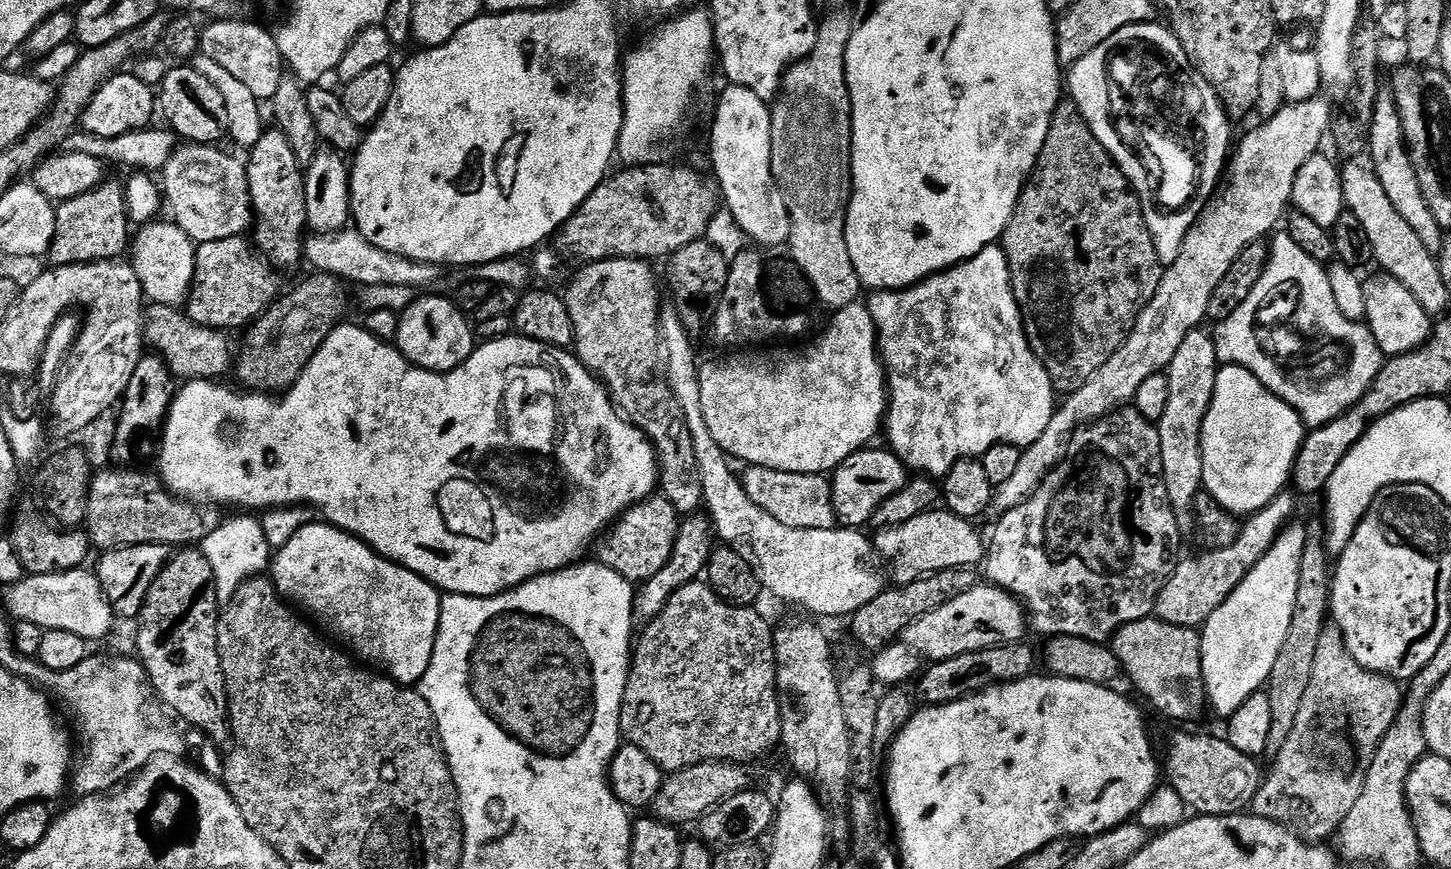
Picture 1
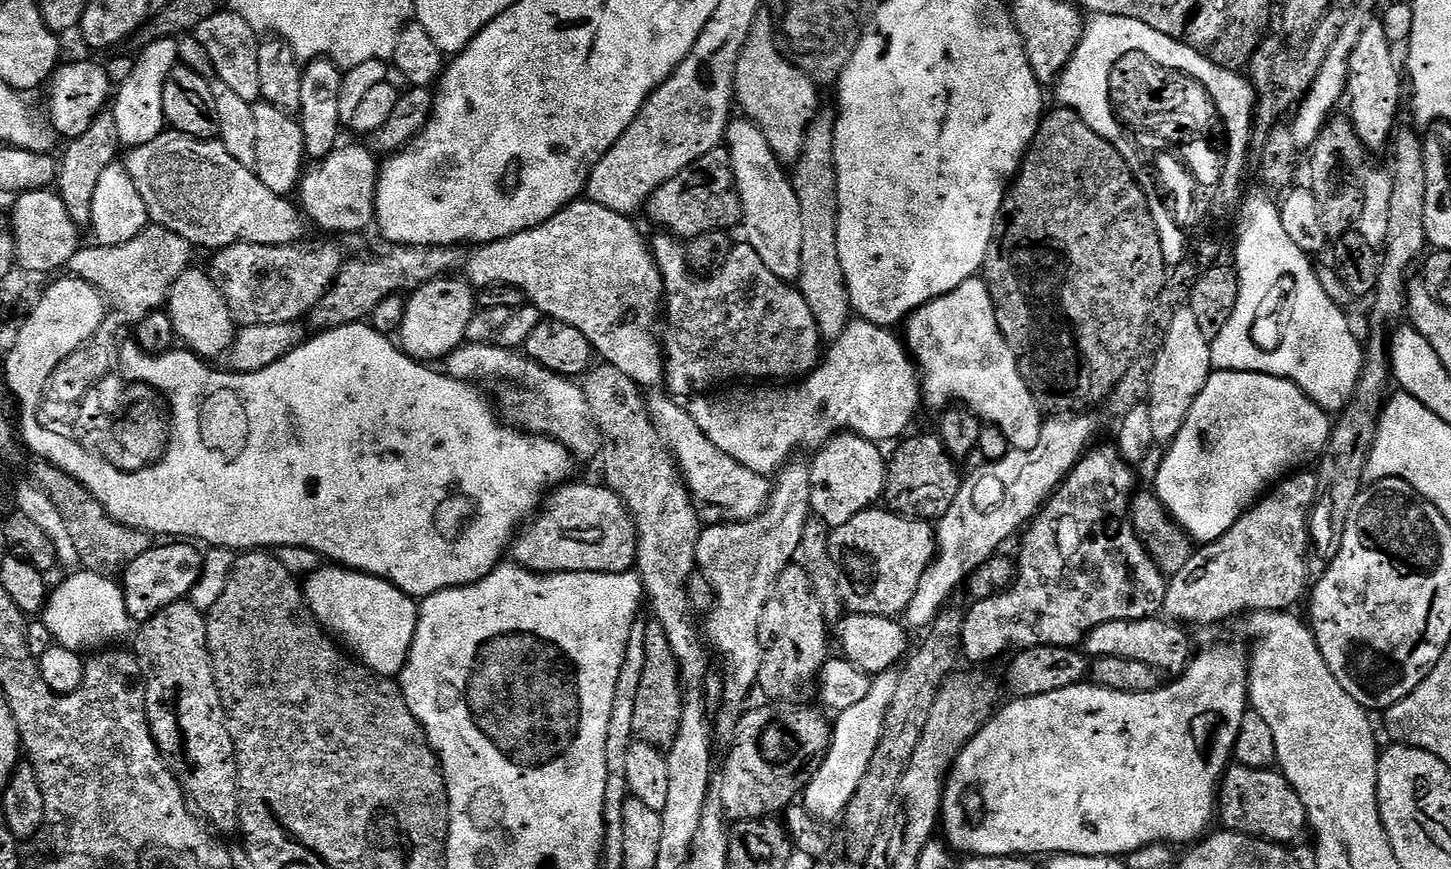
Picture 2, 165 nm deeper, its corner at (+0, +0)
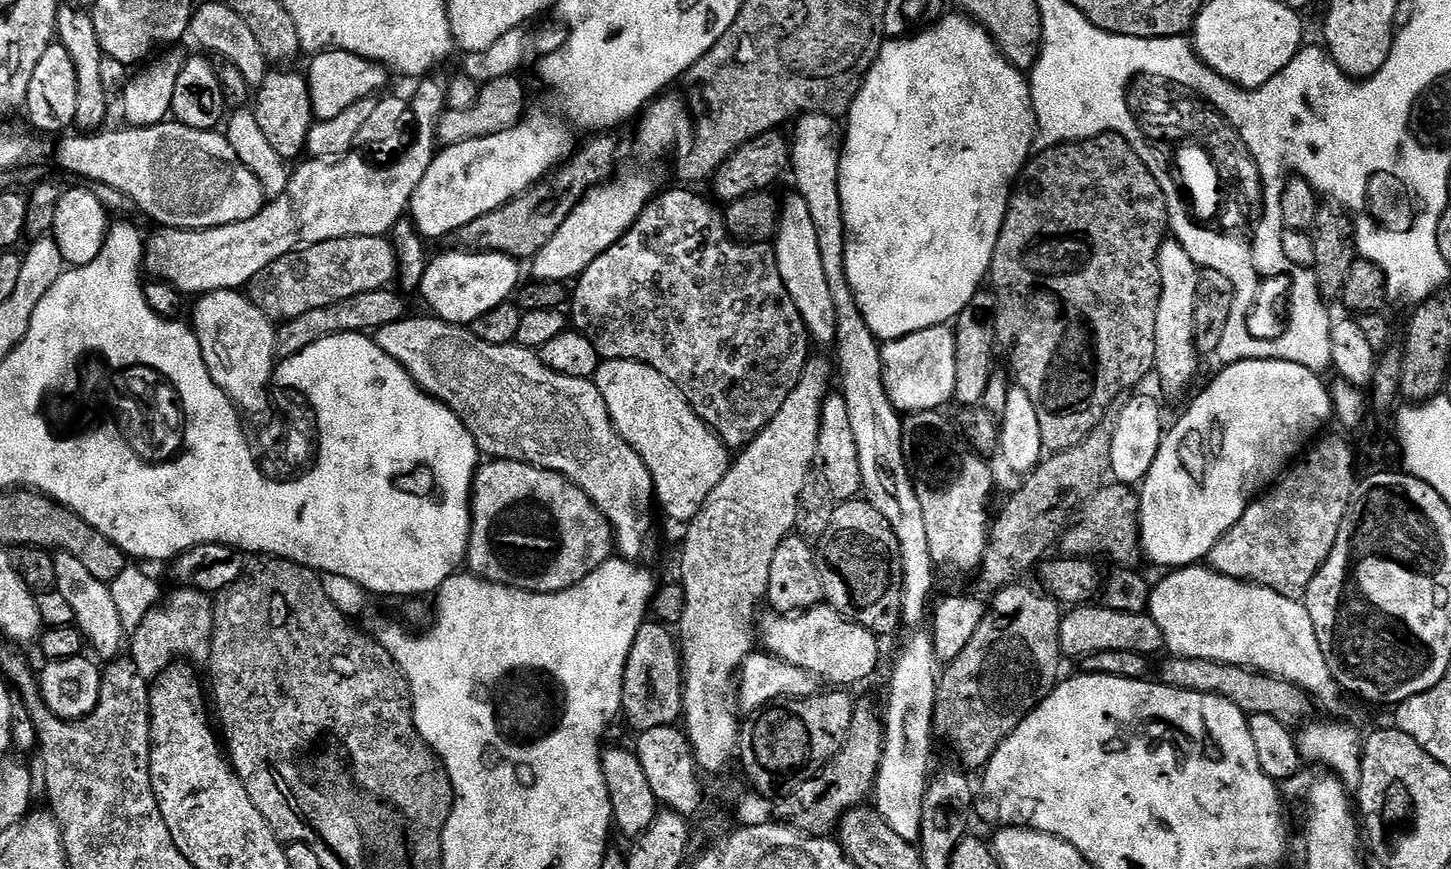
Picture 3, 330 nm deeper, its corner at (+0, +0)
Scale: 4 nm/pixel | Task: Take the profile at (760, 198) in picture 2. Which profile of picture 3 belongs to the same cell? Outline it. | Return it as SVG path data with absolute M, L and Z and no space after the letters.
M798 226L782 227L774 242L774 258L775 273L809 335L813 335L820 344L833 345L836 340L838 306L826 282L825 270L820 260L820 248L815 245L813 237L802 236L802 230Z

